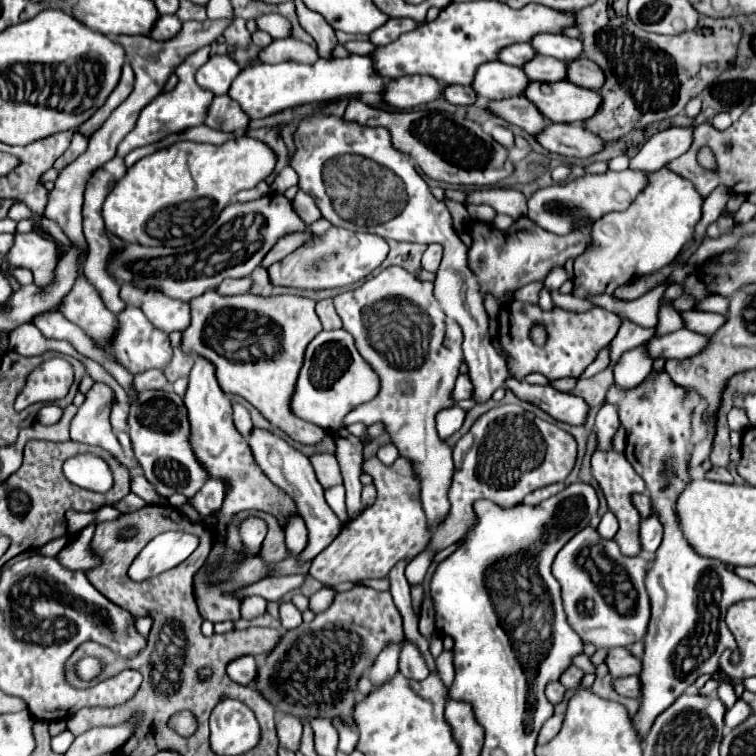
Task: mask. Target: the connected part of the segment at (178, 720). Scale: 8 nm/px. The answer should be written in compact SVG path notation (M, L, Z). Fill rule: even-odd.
M177 712L177 714L173 714L173 720L169 720L169 726L179 736L191 736L193 734L193 714L191 712Z

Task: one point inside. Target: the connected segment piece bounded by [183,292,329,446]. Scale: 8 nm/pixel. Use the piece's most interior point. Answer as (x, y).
(257, 344)

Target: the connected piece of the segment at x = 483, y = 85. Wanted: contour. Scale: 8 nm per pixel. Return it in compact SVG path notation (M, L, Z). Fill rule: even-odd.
M505 62L483 64L473 80L473 88L479 98L487 100L505 100L505 96L525 96L525 88L531 80L525 76L525 70Z

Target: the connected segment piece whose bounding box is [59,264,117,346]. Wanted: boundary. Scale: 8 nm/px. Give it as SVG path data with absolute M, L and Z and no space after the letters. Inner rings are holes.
M83 264L79 266L77 280L69 294L61 300L59 312L73 324L81 326L85 334L99 346L107 344L107 340L113 336L117 328L117 318L109 308L105 308L105 302L101 300L99 292L89 284Z

